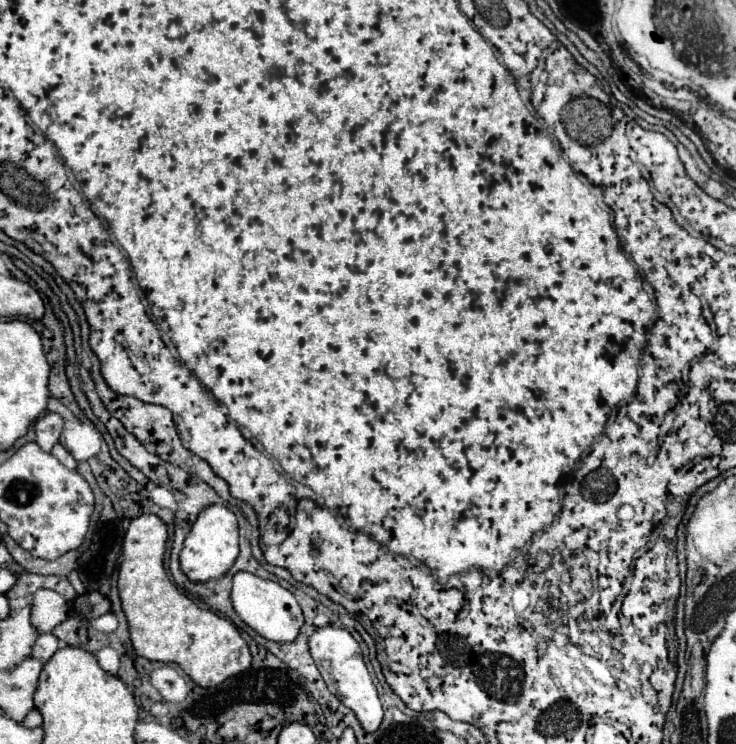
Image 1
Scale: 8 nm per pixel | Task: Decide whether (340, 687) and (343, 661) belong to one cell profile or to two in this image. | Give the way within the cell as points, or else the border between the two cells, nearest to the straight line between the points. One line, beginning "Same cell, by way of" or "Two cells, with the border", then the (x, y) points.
Same cell, by way of (349, 675)

